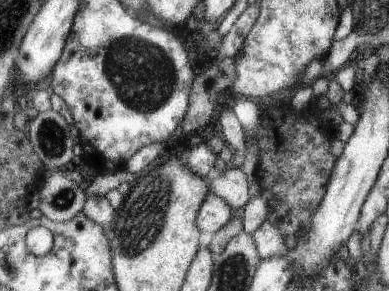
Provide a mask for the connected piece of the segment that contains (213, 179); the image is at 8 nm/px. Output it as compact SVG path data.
M239 167L225 168L219 172L212 170L203 180L209 184L211 192L222 198L234 213L240 212L249 200L247 178Z

